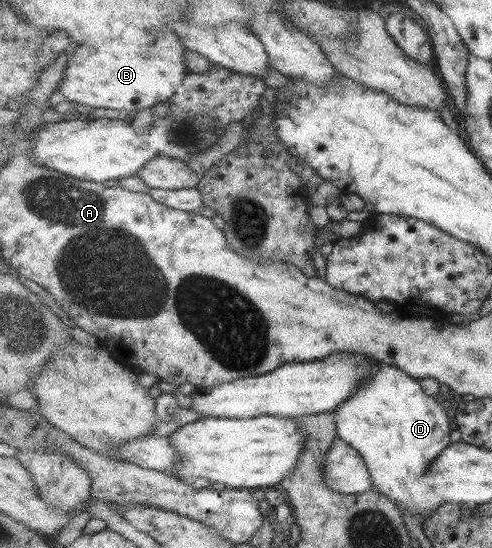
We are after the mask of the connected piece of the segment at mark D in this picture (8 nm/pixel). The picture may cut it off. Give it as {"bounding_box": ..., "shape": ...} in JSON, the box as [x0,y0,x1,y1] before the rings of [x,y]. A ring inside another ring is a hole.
{"bounding_box":[335,359,455,532],"shape":[[[374,359],[372,378],[364,380],[360,388],[336,408],[335,421],[338,438],[352,445],[366,459],[377,492],[387,497],[394,505],[401,506],[414,518],[422,519],[422,530],[426,532],[427,520],[438,511],[442,503],[437,493],[426,483],[424,476],[430,464],[452,445],[450,431],[455,427],[452,426],[454,422],[450,421],[450,416],[445,413],[438,400],[426,394],[424,388],[420,386],[420,381],[406,374],[406,371]]]}

